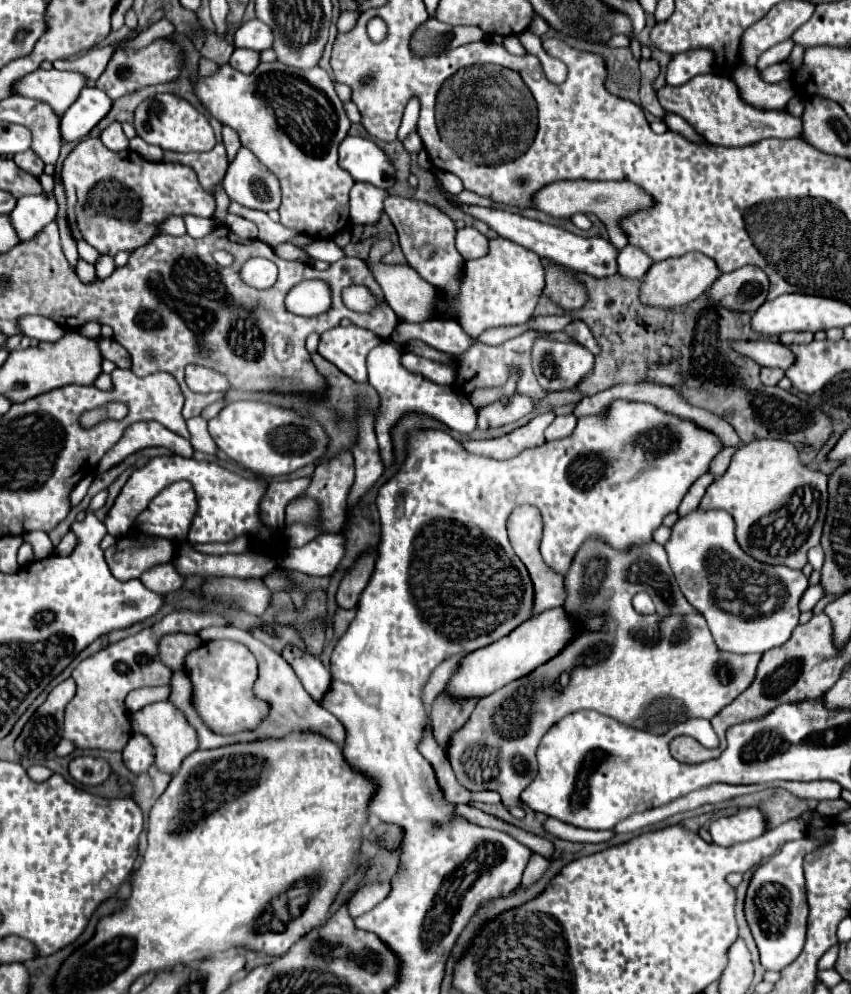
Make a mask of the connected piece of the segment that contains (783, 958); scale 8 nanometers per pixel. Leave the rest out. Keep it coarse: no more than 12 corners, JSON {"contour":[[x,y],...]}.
{"contour":[[786,842],[752,874],[744,914],[766,970],[802,952],[802,858]]}

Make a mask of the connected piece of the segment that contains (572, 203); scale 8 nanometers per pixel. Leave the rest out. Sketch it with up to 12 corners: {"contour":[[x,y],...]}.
{"contour":[[560,180],[530,208],[556,218],[596,214],[610,242],[628,242],[618,220],[650,204],[632,182]]}

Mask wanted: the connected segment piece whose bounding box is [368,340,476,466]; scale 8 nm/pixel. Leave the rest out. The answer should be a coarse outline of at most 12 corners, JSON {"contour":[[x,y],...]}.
{"contour":[[382,340],[368,354],[380,396],[376,436],[394,462],[392,428],[410,412],[470,434],[476,408],[450,386],[400,366],[402,350]]}

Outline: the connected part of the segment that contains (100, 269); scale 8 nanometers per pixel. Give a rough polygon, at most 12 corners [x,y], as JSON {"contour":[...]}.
{"contour":[[98,256],[96,276],[106,278],[114,272],[112,256]]}

